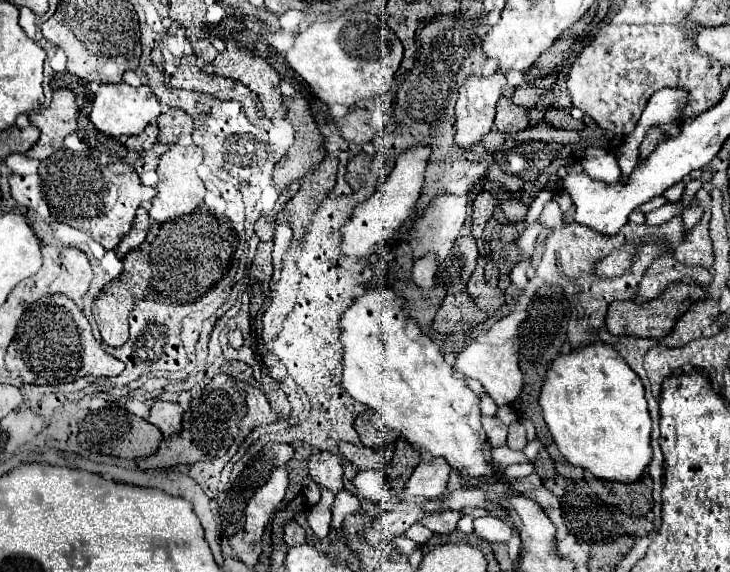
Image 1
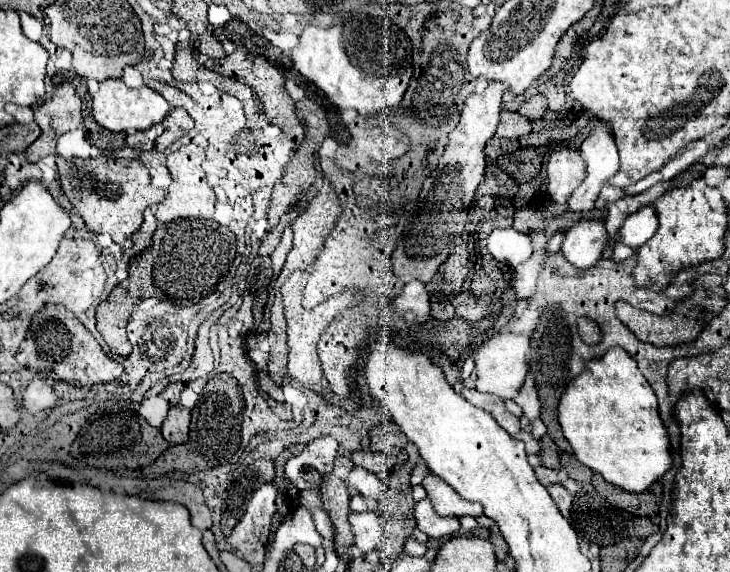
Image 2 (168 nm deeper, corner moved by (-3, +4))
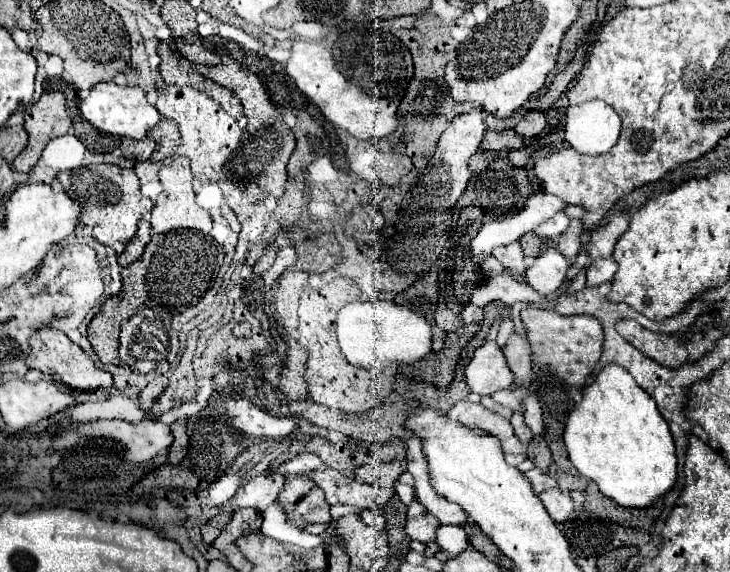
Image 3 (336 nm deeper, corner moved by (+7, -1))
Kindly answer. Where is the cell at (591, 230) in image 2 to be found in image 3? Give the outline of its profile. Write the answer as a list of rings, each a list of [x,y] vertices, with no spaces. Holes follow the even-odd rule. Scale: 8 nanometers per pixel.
[[[551,246],[525,270],[525,284],[541,296],[549,296],[563,286],[567,268],[567,258],[555,246]]]

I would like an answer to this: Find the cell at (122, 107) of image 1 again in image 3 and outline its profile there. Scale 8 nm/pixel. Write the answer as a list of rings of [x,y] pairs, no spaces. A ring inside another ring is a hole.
[[[101,82],[95,84],[89,92],[89,96],[83,100],[81,104],[81,112],[85,116],[85,120],[89,124],[93,124],[97,130],[105,132],[105,134],[113,134],[113,136],[127,136],[133,140],[141,140],[145,138],[145,134],[159,122],[159,112],[157,108],[153,108],[147,98],[145,92],[139,86],[117,86],[115,82]]]

